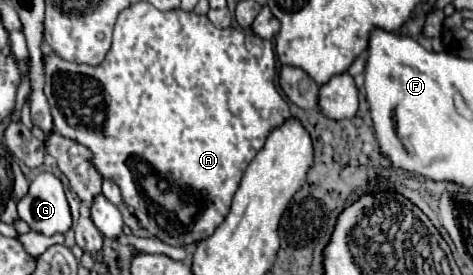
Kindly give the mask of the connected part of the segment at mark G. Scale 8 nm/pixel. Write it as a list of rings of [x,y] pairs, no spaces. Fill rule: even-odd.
[[[50,172],[38,174],[28,194],[18,200],[18,216],[44,236],[64,234],[72,226],[72,218],[62,182]]]

